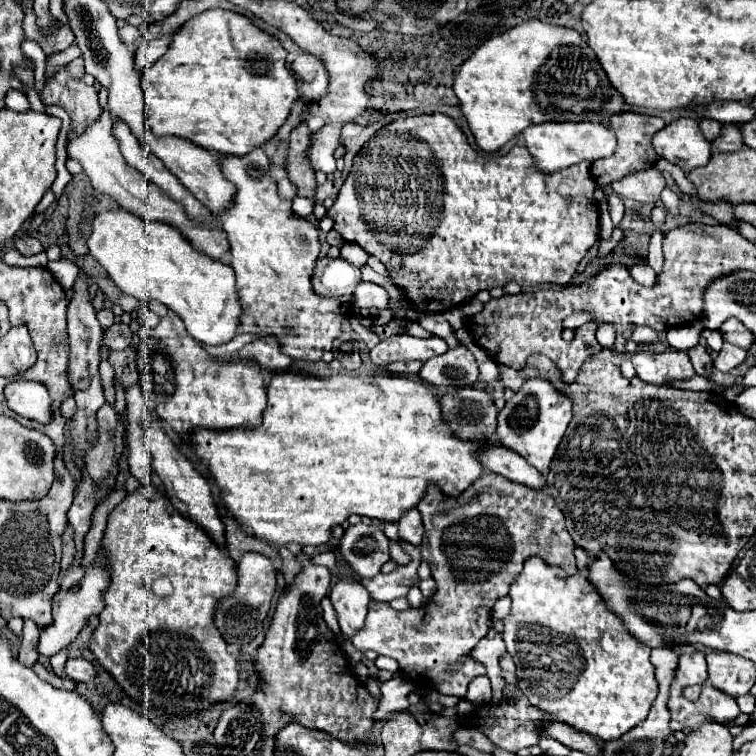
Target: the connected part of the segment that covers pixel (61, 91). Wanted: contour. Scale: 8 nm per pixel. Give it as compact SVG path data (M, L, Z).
M69 65L47 77L41 99L45 105L61 105L71 115L71 125L83 125L83 121L93 121L101 113L97 89L71 77Z

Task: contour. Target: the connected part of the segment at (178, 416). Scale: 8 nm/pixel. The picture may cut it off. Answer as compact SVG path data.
M171 309L167 311L165 317L161 317L157 327L153 329L153 337L141 341L141 345L137 347L137 369L141 375L141 389L155 403L157 415L165 419L173 427L173 431L181 437L197 427L229 429L239 425L257 425L267 405L261 365L253 359L241 359L239 355L223 359L209 355L201 347L201 343L187 333L181 317Z

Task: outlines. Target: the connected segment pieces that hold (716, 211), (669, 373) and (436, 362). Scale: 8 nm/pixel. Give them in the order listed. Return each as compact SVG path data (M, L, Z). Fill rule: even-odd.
M721 201L721 203L717 203L717 205L701 203L701 205L699 205L699 211L703 211L703 213L707 213L707 215L715 217L715 219L717 219L719 223L723 223L723 225L731 225L731 223L735 221L733 211L731 211L731 205L725 203L725 201Z
M637 351L631 355L637 377L653 385L669 385L673 381L687 381L695 375L695 367L683 351L651 353Z
M459 343L455 349L425 361L419 371L419 379L433 387L473 385L477 381L475 357L465 343Z

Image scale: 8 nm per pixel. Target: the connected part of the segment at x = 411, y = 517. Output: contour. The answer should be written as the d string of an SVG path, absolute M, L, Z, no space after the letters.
M415 507L405 511L403 517L399 519L399 537L403 541L413 543L413 545L421 543L421 539L423 539L423 523L421 523L421 515L419 515L419 511Z

